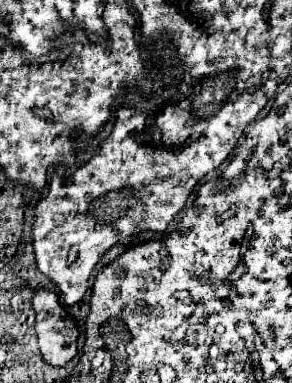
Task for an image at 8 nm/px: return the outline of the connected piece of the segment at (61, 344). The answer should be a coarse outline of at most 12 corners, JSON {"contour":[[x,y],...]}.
{"contour":[[56,293],[34,295],[42,359],[64,367],[78,329]]}

